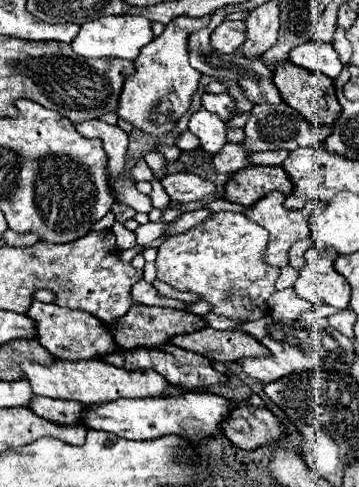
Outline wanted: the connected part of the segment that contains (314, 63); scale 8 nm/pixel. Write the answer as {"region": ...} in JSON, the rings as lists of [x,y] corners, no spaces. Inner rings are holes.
{"region":[[[306,41],[290,51],[290,61],[298,67],[320,71],[330,79],[336,79],[342,71],[342,63],[332,47],[332,43]]]}

